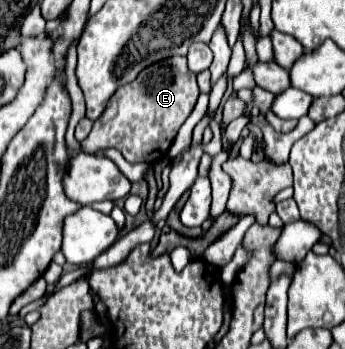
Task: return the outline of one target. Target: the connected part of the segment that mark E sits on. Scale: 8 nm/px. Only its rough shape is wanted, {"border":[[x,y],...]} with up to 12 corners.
{"border":[[186,57],[112,95],[78,151],[160,161],[192,113]]}

